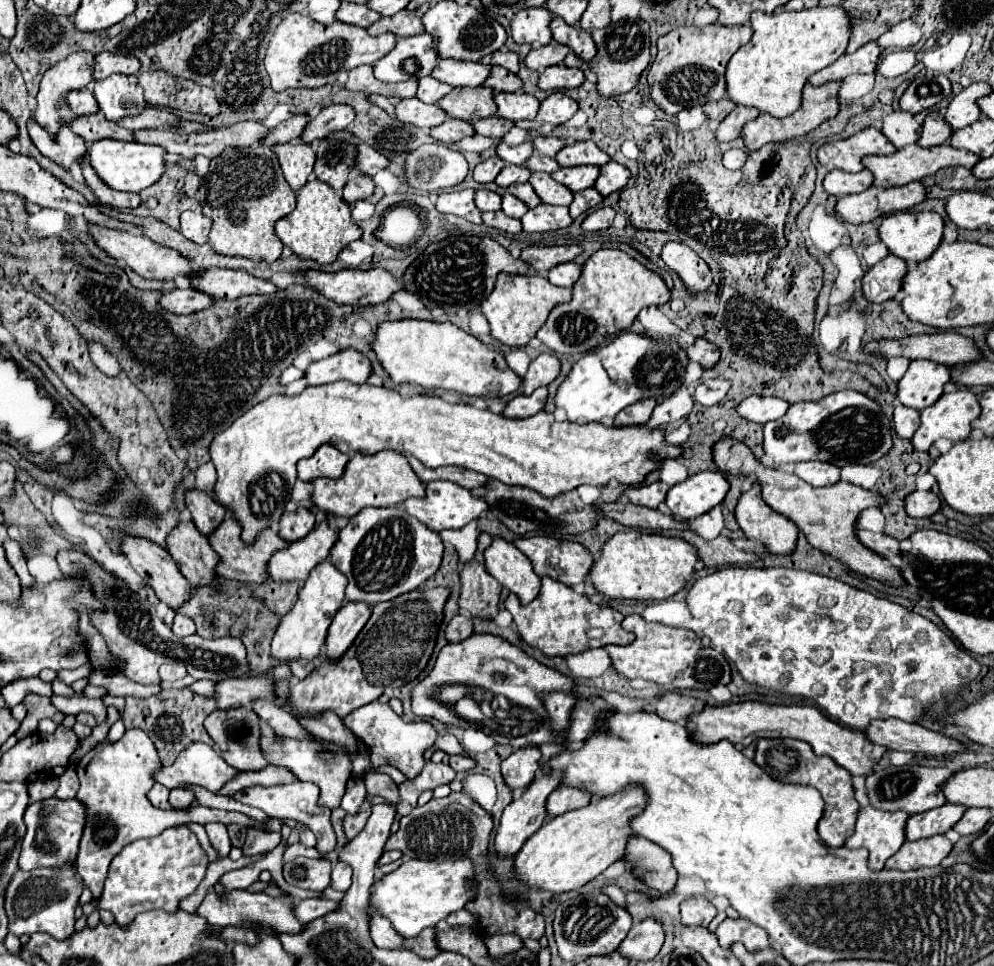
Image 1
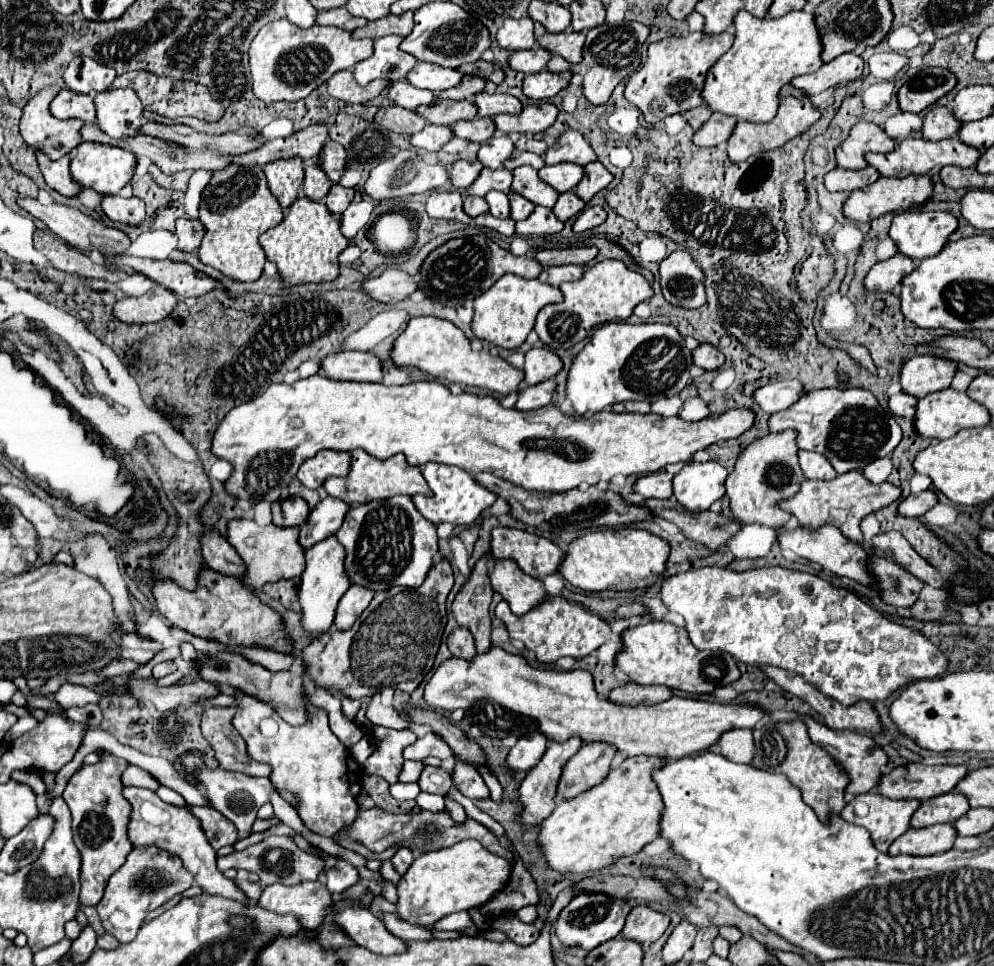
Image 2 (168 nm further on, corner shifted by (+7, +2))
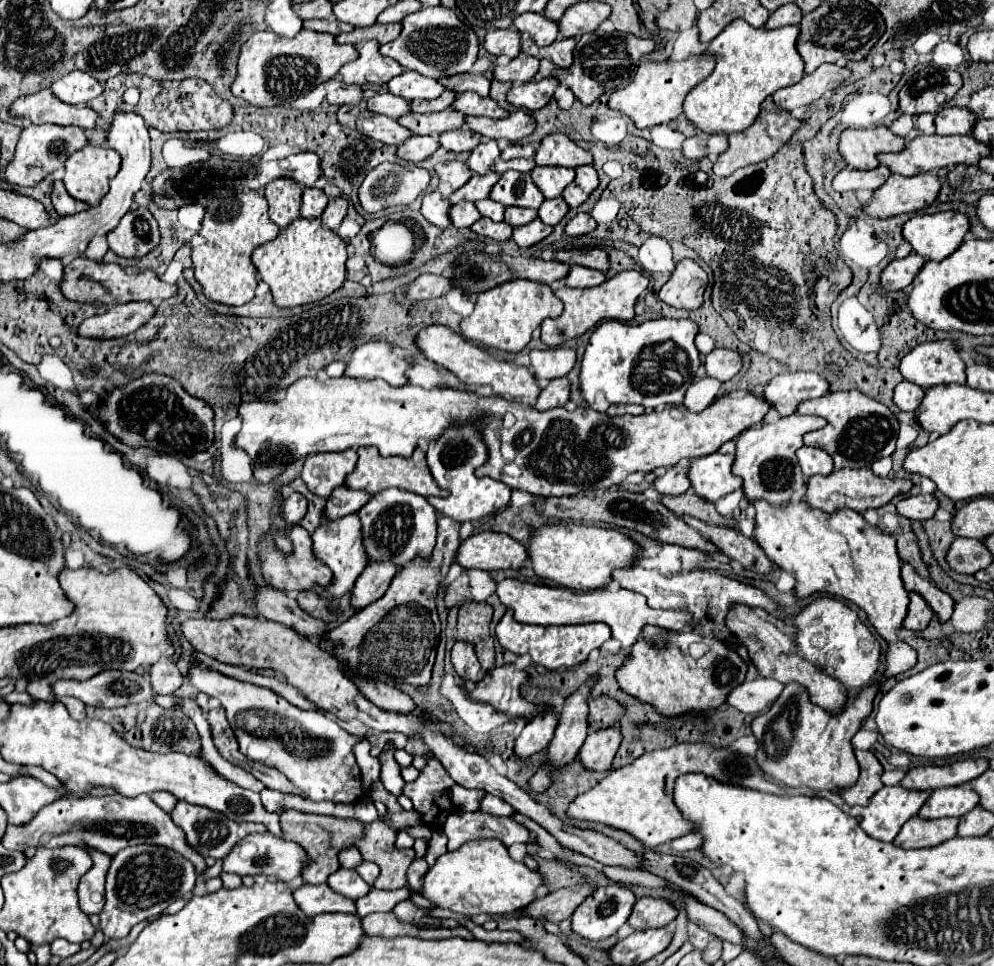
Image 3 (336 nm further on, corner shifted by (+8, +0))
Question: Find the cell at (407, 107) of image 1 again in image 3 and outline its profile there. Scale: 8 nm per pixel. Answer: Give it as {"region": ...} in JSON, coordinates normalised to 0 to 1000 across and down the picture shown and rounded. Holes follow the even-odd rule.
{"region":[[[368,119],[358,125],[358,131],[362,138],[372,140],[374,144],[380,144],[390,150],[404,150],[410,142],[414,142],[412,134],[388,119]]]}

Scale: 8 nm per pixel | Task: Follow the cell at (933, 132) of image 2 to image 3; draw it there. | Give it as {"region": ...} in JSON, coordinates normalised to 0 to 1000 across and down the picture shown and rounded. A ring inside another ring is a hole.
{"region":[[[950,111],[942,117],[942,140],[972,140],[976,138],[982,119],[966,111]]]}

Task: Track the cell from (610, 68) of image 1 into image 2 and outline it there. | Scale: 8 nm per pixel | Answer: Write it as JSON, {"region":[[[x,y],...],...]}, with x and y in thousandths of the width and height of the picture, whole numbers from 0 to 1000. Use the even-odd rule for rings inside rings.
{"region":[[[587,51],[587,61],[580,67],[568,65],[564,59],[554,57],[550,65],[550,73],[562,76],[562,73],[574,73],[587,78],[587,98],[597,109],[607,109],[615,100],[617,92],[629,84],[631,78],[639,76],[643,71],[645,59],[637,59],[633,67],[605,67],[601,59],[597,59],[597,51]]]}

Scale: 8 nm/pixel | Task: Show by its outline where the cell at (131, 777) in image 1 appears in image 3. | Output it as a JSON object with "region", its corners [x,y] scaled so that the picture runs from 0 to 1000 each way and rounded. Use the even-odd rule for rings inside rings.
{"region":[[[87,877],[87,879],[89,879],[89,885],[93,887],[95,895],[80,910],[78,929],[80,929],[80,941],[87,947],[93,947],[93,945],[101,945],[105,939],[105,914],[107,914],[107,904],[111,900],[113,887],[99,879],[93,879],[93,877]]]}

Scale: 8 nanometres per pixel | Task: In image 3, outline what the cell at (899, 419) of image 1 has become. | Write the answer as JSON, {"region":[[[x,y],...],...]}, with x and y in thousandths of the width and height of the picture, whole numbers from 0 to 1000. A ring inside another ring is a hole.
{"region":[[[907,394],[899,403],[899,417],[907,425],[922,425],[926,421],[928,413],[930,413],[930,405],[926,401],[922,401],[920,396]]]}

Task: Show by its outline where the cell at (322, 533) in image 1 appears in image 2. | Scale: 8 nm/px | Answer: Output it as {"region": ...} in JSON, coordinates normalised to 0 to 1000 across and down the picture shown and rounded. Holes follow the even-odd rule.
{"region":[[[329,512],[327,517],[323,517],[319,525],[311,531],[311,537],[303,543],[303,564],[311,568],[319,560],[323,560],[323,556],[339,552],[351,527],[353,523],[347,523],[347,519],[339,519],[339,514]]]}

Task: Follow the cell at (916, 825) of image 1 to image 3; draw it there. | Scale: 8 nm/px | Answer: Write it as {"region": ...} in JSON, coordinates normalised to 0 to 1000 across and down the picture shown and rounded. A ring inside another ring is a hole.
{"region":[[[964,813],[956,817],[942,817],[936,821],[934,829],[924,840],[928,848],[944,846],[968,846],[984,833],[984,823],[974,813]]]}

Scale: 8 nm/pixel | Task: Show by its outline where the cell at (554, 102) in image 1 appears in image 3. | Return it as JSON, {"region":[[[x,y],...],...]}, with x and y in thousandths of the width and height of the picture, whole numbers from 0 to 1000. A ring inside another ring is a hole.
{"region":[[[529,115],[513,117],[507,123],[491,123],[491,121],[471,121],[469,131],[493,142],[493,144],[511,144],[511,146],[523,146],[531,140],[535,140],[539,125]]]}

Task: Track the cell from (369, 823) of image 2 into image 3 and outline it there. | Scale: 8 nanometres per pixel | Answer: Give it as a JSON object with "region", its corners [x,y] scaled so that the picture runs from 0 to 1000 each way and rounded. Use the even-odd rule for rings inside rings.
{"region":[[[296,837],[286,840],[282,844],[282,852],[286,858],[286,869],[298,871],[306,879],[310,879],[312,893],[306,900],[304,908],[308,914],[314,914],[314,916],[326,914],[332,904],[342,900],[340,883],[350,877],[356,877],[356,873],[366,864],[366,852],[360,848],[344,848],[344,846],[334,846],[334,844],[310,844],[310,842],[302,842]]]}

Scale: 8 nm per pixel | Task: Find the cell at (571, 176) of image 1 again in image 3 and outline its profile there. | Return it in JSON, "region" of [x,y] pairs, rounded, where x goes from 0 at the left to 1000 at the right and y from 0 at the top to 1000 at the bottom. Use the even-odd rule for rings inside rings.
{"region":[[[539,173],[535,177],[535,185],[549,206],[563,204],[565,198],[577,187],[579,179],[569,173]]]}

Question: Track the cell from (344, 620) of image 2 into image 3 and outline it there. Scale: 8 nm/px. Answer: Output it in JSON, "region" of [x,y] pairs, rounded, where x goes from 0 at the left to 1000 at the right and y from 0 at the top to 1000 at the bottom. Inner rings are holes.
{"region":[[[370,583],[354,610],[354,618],[352,618],[354,630],[362,633],[372,624],[376,624],[378,616],[386,616],[396,593],[398,587],[394,587],[394,583]]]}

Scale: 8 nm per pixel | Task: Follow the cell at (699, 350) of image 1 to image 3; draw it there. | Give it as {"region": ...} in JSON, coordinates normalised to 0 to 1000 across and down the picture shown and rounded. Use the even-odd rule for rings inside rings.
{"region":[[[716,361],[712,367],[708,367],[708,380],[712,390],[718,390],[728,396],[744,384],[746,372],[744,365],[736,361]]]}

